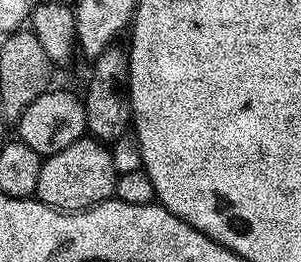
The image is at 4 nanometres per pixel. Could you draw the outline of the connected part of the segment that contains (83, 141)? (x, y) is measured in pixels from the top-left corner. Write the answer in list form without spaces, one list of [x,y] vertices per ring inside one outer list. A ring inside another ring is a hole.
[[[83,137],[72,141],[68,149],[43,158],[36,197],[58,211],[87,211],[89,207],[114,198],[118,176],[112,165],[110,147],[93,137]]]

